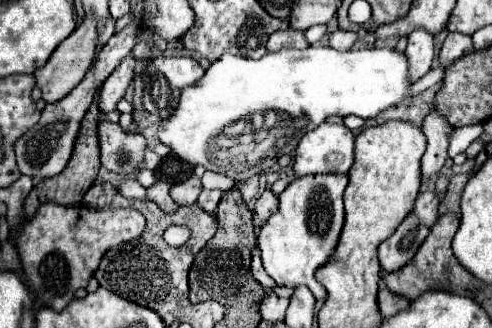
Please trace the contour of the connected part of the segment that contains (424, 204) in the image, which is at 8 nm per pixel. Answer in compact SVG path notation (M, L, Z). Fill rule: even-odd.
M420 193L414 205L414 213L418 215L418 219L422 221L422 225L432 227L438 219L438 205L440 205L440 197L436 193Z

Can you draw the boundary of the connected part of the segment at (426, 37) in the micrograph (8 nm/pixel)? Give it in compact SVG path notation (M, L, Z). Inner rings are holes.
M416 29L408 37L408 47L406 47L406 53L404 55L406 55L408 65L410 65L410 81L418 81L432 67L432 59L434 59L434 37L428 31Z

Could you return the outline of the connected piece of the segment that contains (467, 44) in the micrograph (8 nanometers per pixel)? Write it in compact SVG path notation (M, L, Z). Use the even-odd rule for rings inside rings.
M448 33L442 49L440 49L440 65L444 69L448 69L450 63L454 63L460 55L464 57L466 53L472 53L474 51L474 45L472 45L472 39L468 35L462 35L462 33Z

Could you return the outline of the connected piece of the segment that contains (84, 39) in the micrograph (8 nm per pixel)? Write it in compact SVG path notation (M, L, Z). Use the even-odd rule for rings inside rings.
M84 17L84 21L74 29L74 33L58 45L58 49L52 53L50 61L34 73L36 85L42 89L42 99L46 103L54 103L54 101L66 97L90 69L90 65L94 61L94 53L96 53L96 37L98 37L96 25L98 25L98 21L94 21L94 17Z

